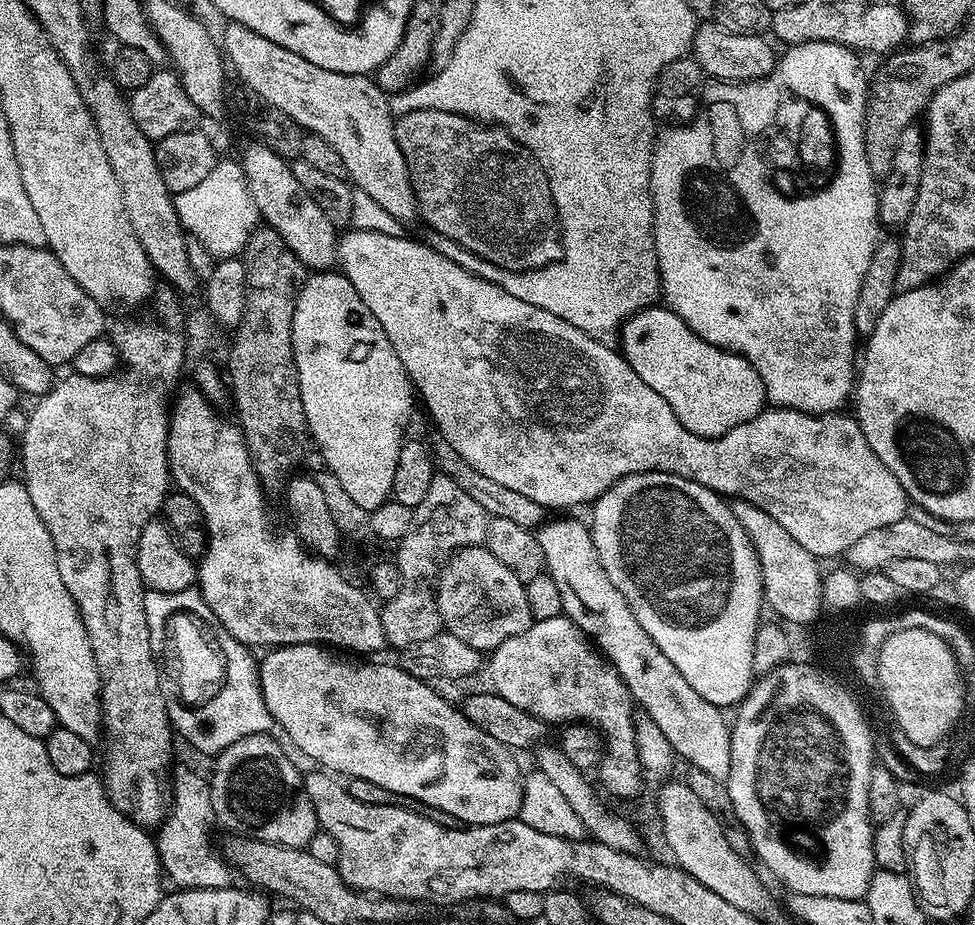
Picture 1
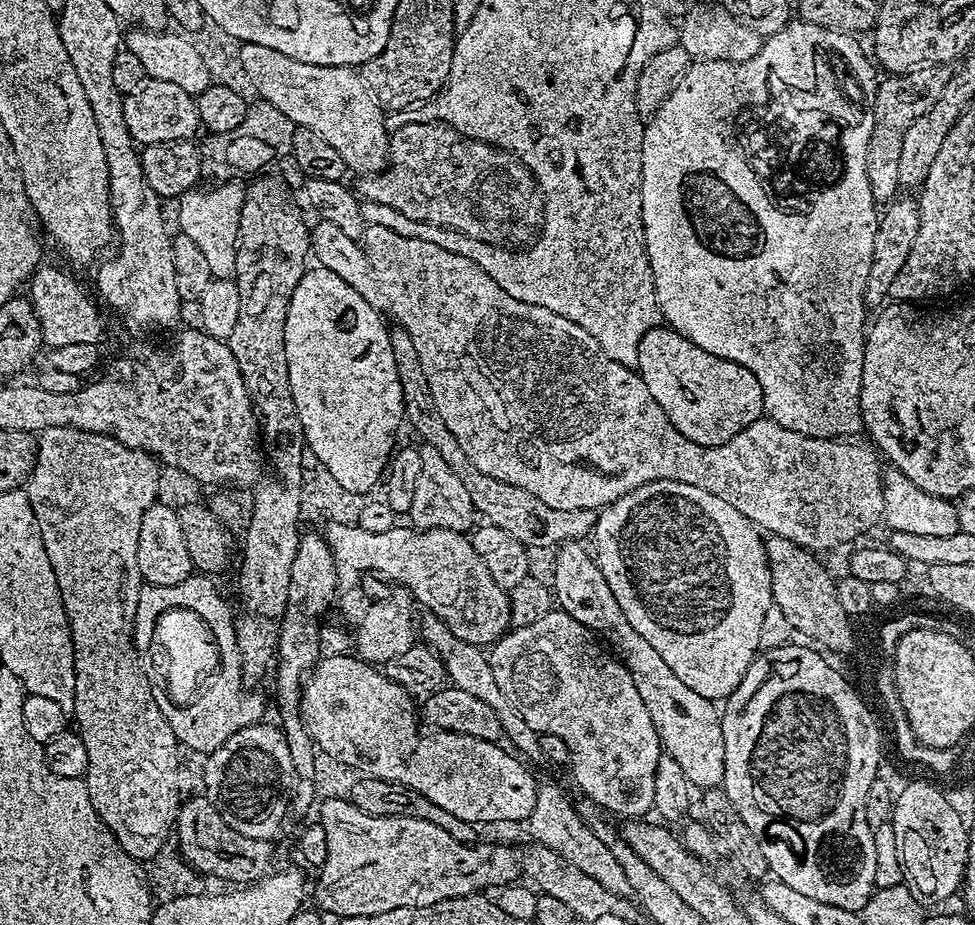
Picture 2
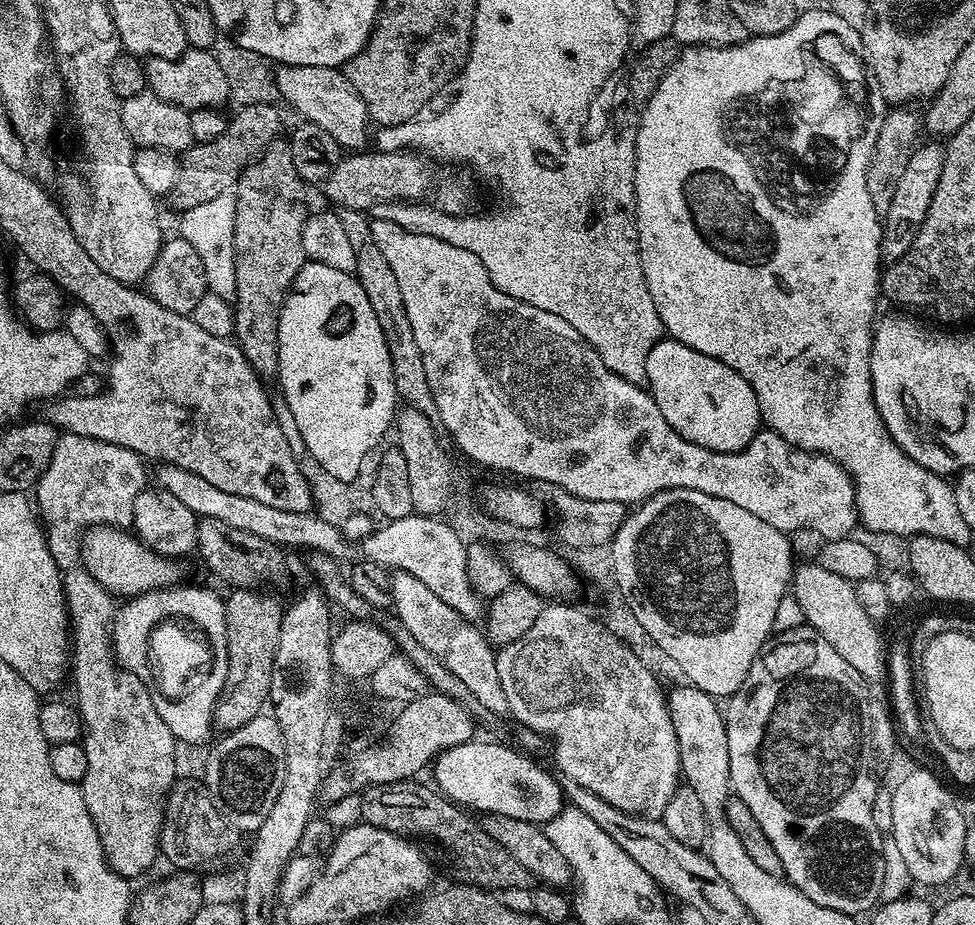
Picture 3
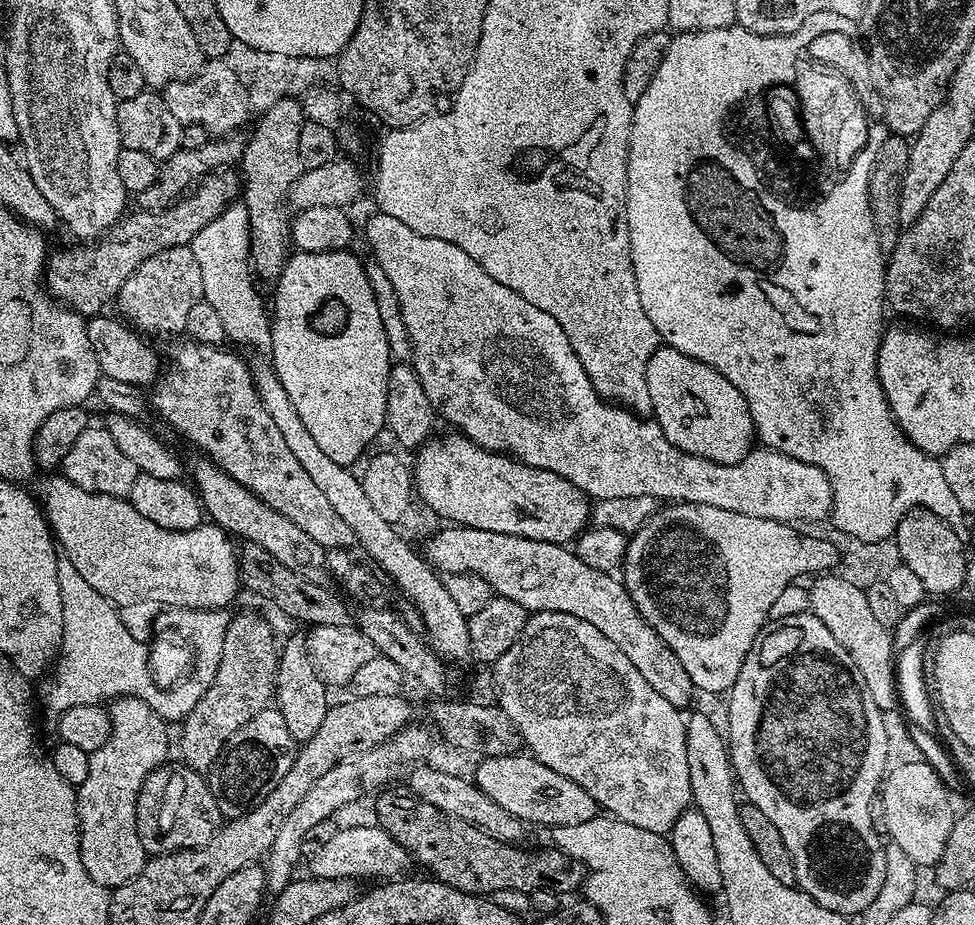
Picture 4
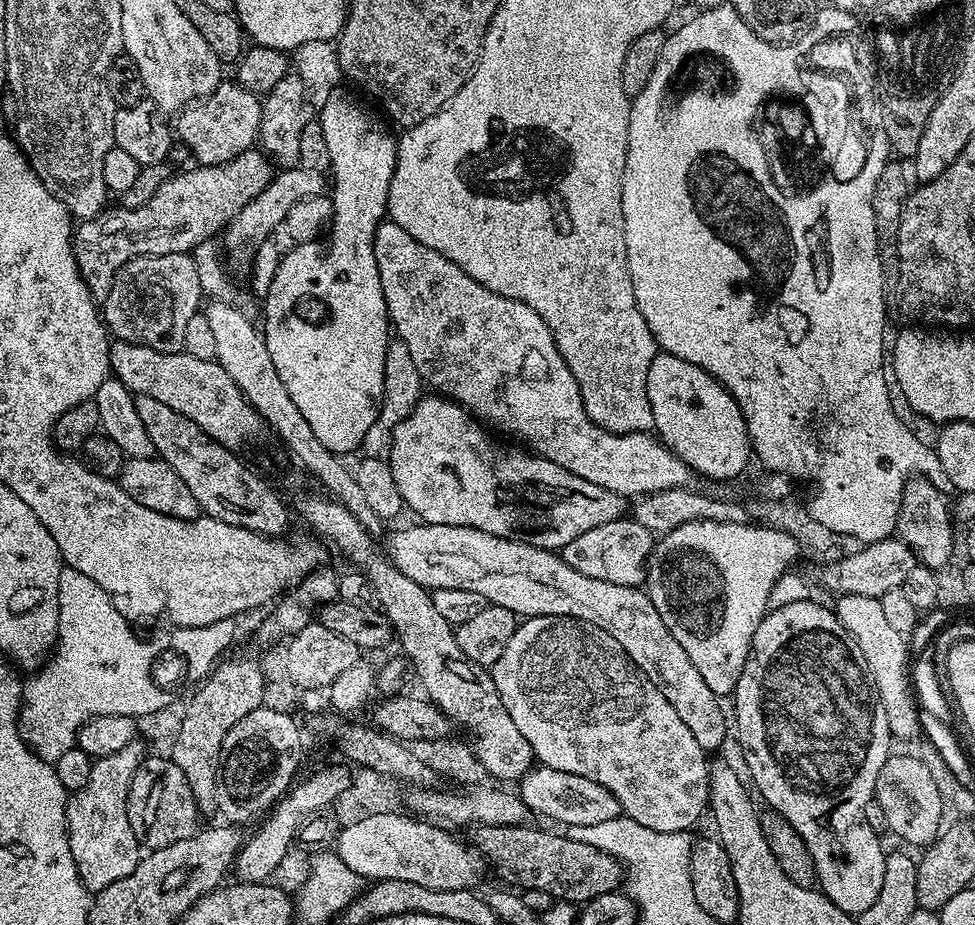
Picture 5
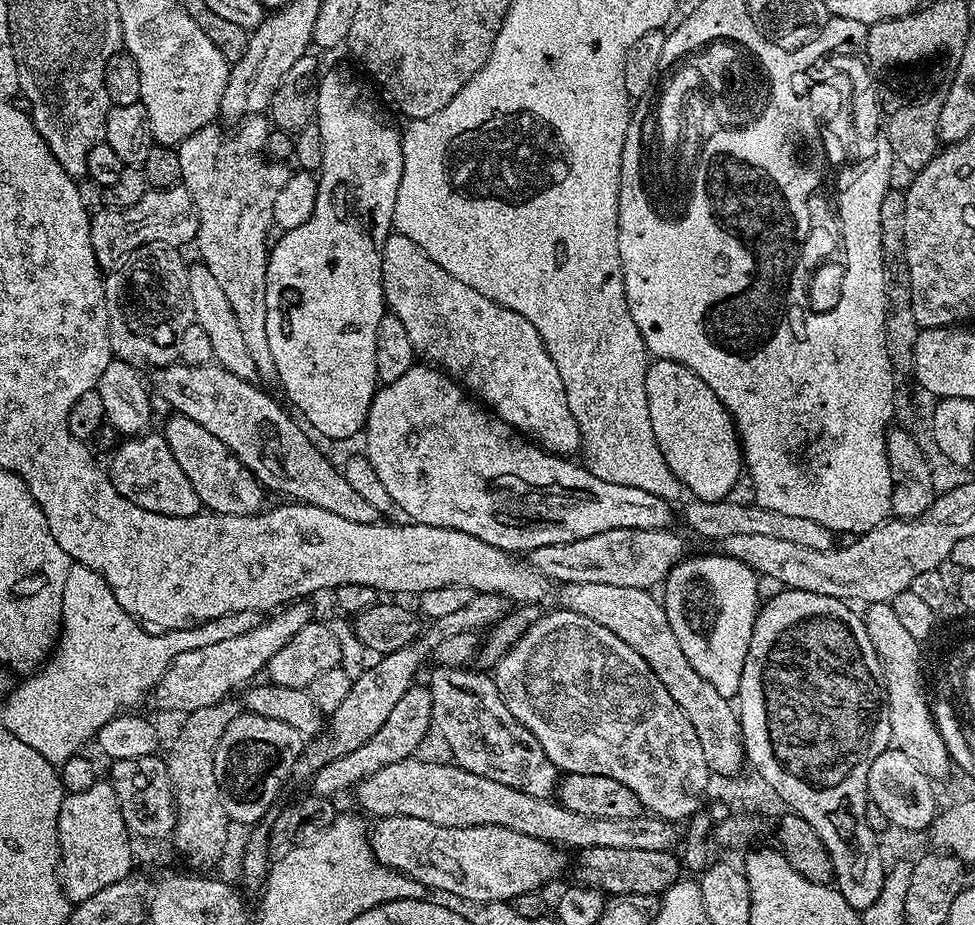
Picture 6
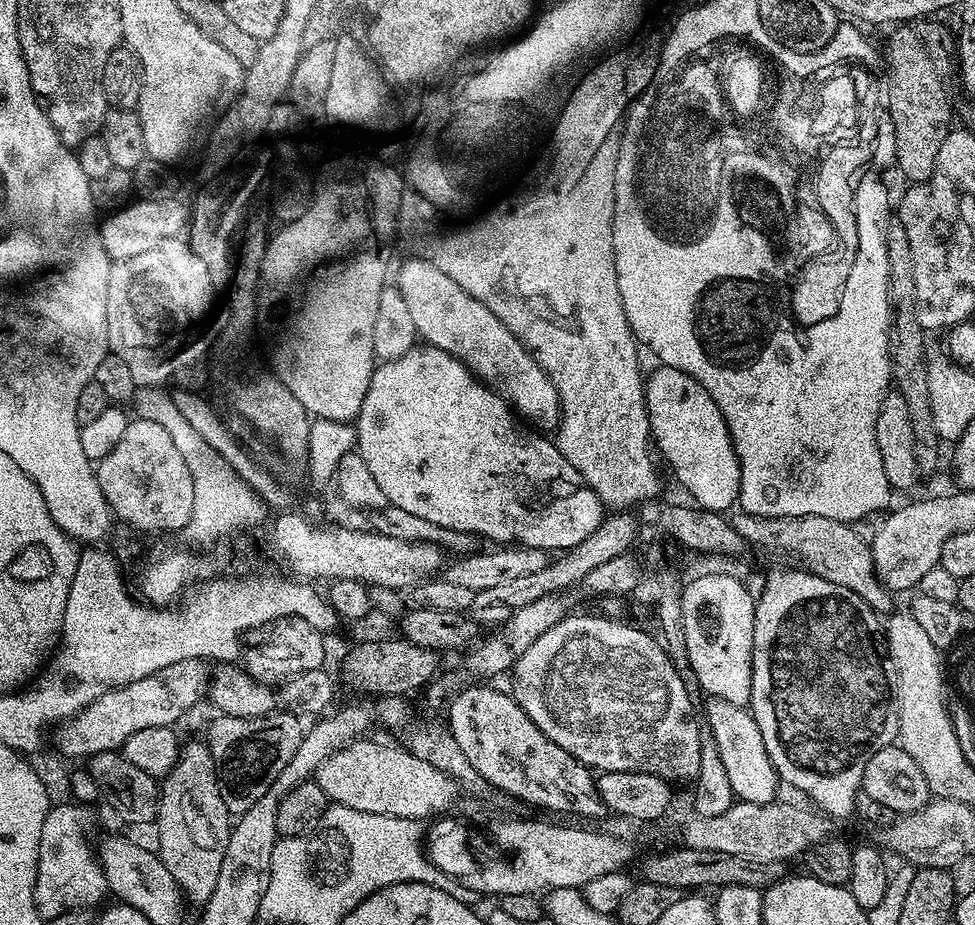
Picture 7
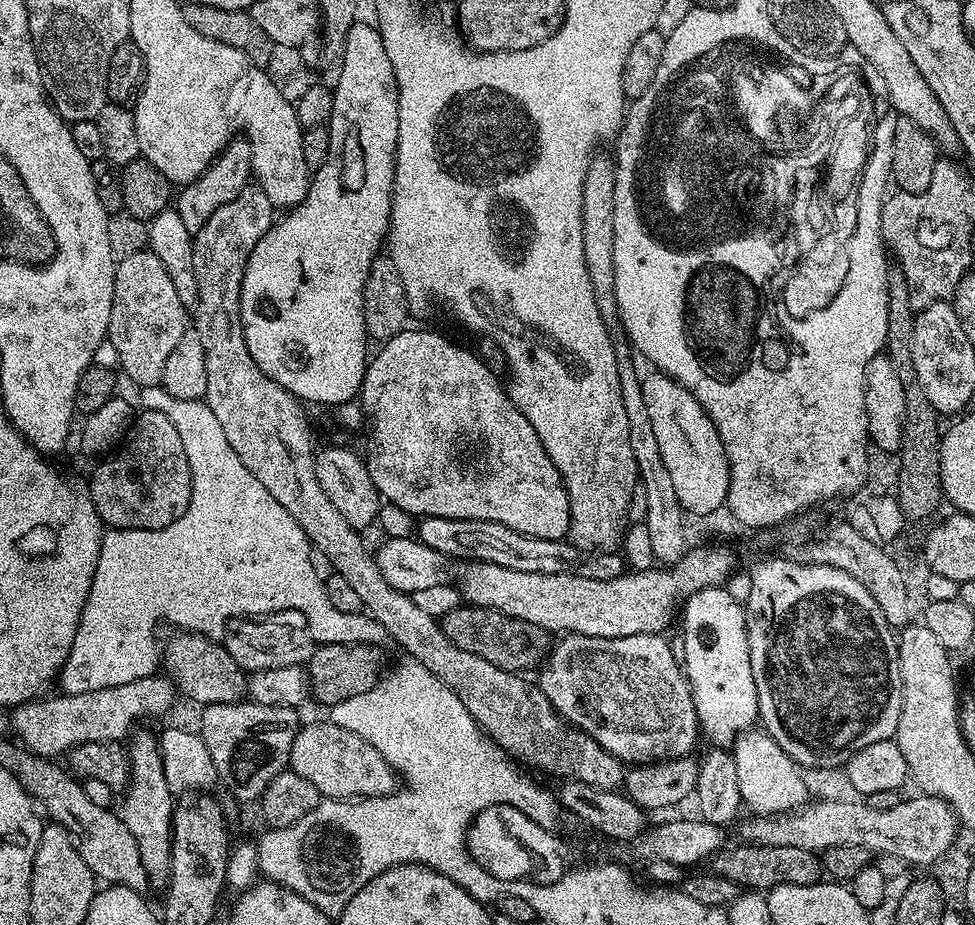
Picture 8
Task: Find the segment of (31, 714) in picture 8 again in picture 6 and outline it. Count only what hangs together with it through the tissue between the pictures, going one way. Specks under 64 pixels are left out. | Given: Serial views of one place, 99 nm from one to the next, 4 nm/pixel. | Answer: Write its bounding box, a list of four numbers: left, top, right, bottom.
[154,602,313,714]

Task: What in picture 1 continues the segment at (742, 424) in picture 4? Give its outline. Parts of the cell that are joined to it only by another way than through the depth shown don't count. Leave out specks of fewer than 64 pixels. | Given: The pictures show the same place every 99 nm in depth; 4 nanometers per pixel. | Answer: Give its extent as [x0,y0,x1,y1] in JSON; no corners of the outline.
[618,306,765,438]

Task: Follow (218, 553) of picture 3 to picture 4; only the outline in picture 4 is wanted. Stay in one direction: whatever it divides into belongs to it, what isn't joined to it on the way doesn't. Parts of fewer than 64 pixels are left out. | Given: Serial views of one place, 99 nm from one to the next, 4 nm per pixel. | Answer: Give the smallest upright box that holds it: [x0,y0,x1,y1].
[238,543,353,627]

